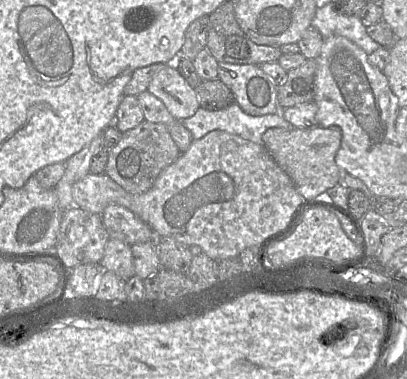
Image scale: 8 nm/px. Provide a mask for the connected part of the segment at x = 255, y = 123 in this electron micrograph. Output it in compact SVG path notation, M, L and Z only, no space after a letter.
M233 102L221 110L209 111L199 107L196 113L180 121L192 134L193 140L203 138L215 130L239 135L258 145L263 145L262 135L269 128L293 129L281 113L251 116Z

